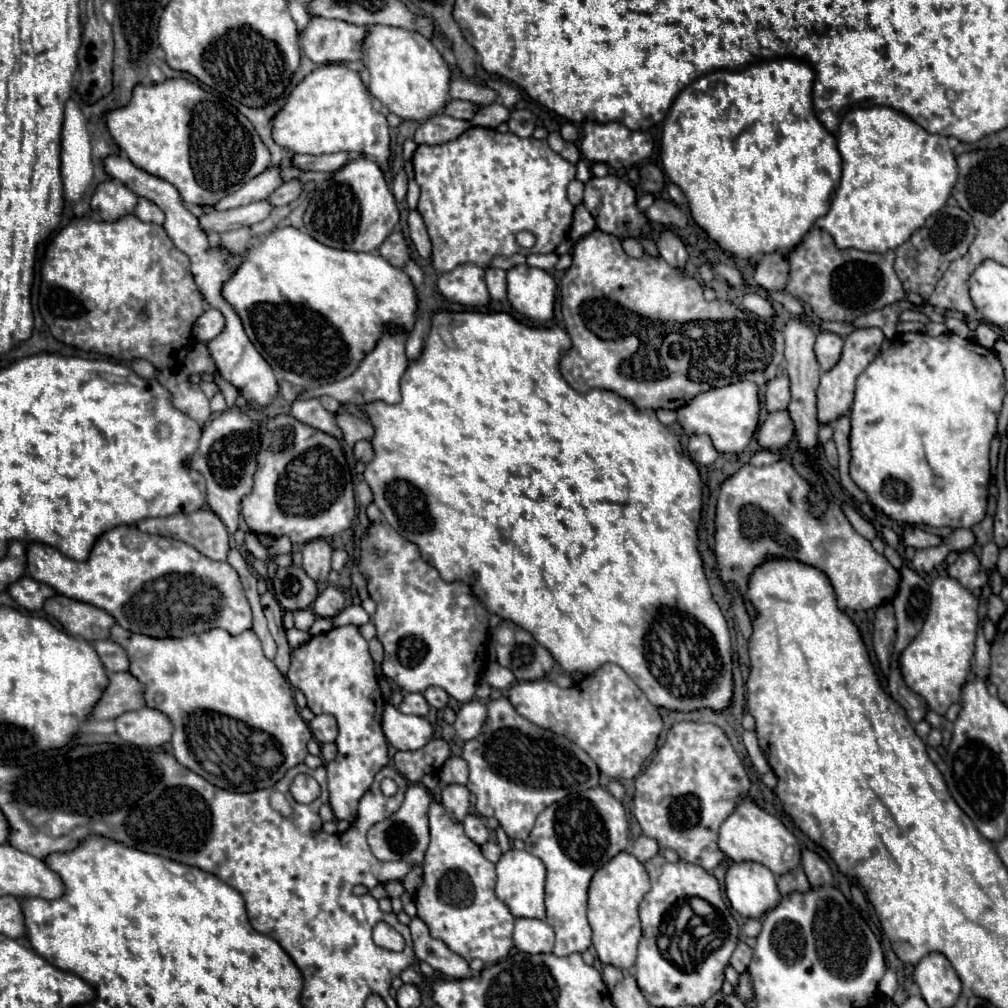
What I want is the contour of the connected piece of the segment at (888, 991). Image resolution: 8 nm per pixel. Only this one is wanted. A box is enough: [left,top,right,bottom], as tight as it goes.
[879,970,899,998]

